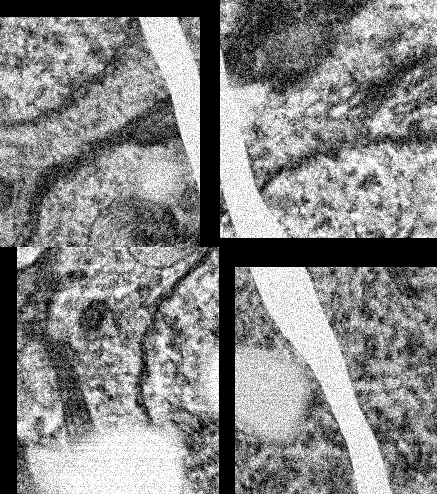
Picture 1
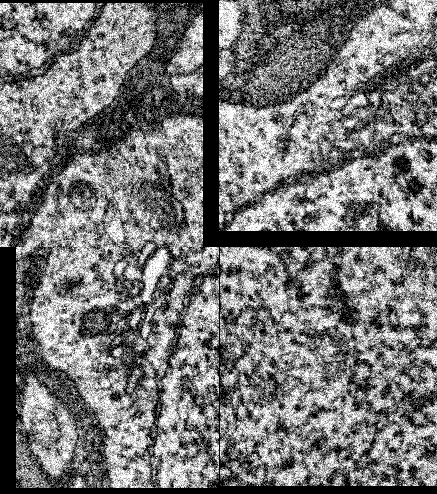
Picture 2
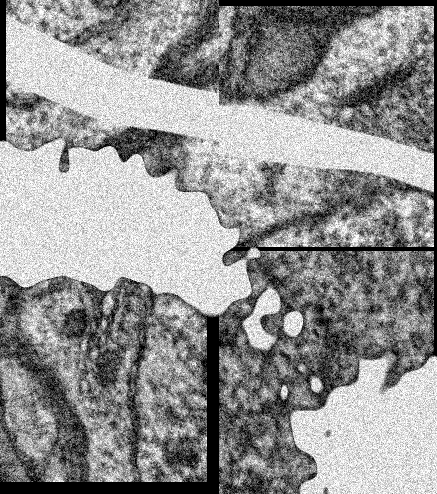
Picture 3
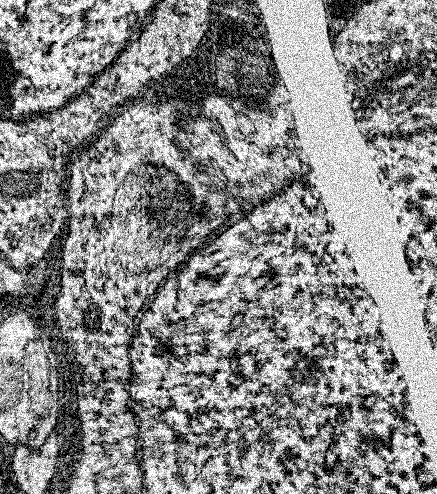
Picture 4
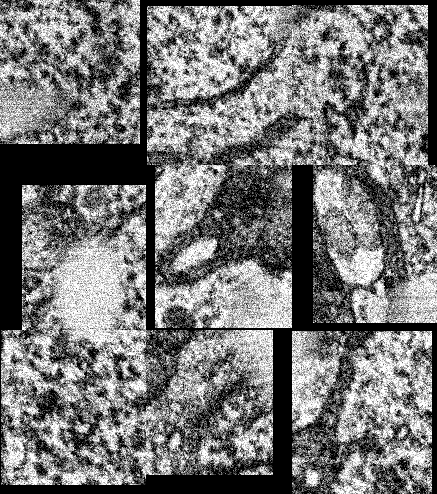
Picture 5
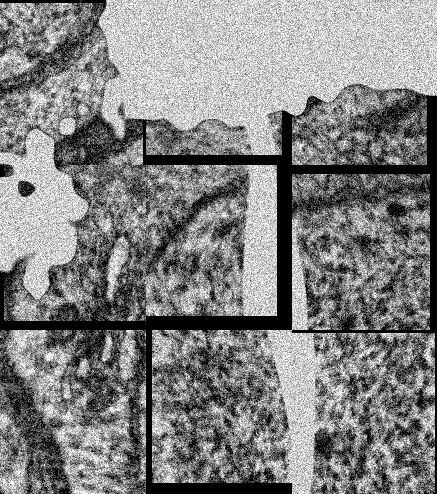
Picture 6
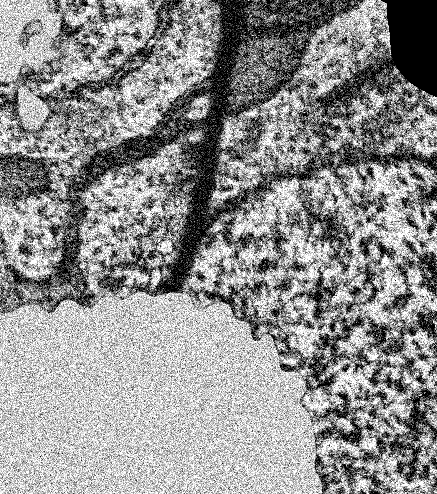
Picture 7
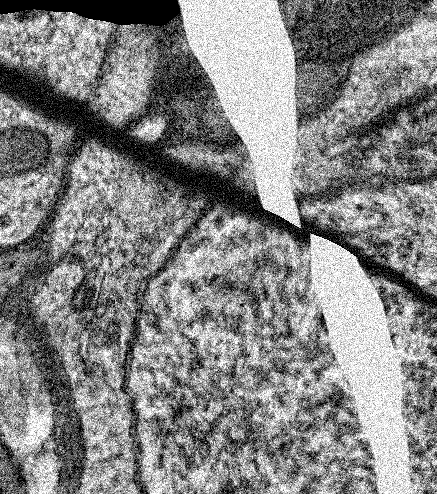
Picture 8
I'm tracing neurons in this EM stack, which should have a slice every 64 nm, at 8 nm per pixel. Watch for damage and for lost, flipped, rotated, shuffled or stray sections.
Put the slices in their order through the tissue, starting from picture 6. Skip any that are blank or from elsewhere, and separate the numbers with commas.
6, 2, 3, 7, 8, 5, 1, 4

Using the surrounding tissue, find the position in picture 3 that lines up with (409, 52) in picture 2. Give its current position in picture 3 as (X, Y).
(399, 68)

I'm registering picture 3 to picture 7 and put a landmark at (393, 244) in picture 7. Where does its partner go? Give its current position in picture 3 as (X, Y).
(397, 266)

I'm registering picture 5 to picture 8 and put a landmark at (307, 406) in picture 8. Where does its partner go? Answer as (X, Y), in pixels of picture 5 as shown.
(21, 62)

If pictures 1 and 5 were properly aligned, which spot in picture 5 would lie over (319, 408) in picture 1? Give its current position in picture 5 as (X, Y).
(5, 27)

